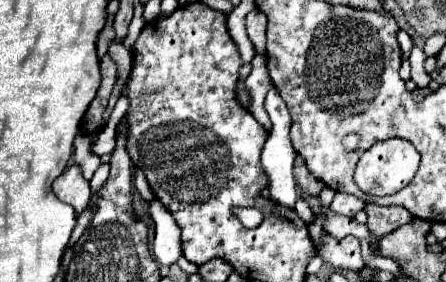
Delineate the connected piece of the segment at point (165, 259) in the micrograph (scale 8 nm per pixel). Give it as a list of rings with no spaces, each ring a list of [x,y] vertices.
[[[147,201],[147,213],[153,219],[155,225],[155,239],[153,239],[153,255],[161,265],[175,263],[183,251],[181,251],[181,237],[179,227],[173,219],[173,215],[157,201]]]

